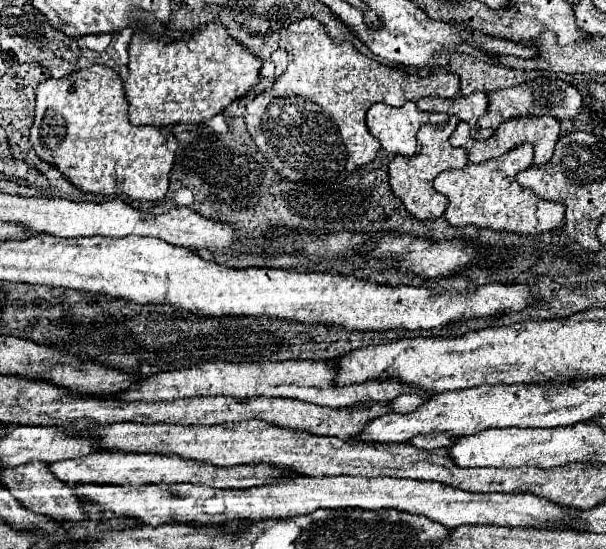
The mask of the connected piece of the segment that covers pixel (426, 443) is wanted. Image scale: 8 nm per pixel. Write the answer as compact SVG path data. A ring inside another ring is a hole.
M418 435L414 439L410 439L410 445L414 445L416 449L440 449L440 447L450 447L450 443L454 443L454 439L458 437L452 437L452 435Z

